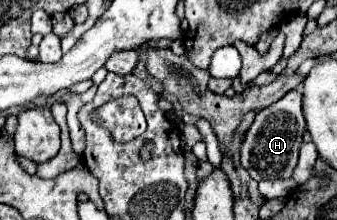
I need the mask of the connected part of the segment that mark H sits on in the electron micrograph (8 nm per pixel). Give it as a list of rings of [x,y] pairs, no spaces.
[[[297,89],[283,95],[273,105],[261,109],[255,115],[253,125],[247,129],[245,139],[239,147],[239,161],[241,167],[245,167],[251,175],[251,179],[289,179],[299,157],[299,147],[303,143],[303,131],[305,131],[305,117],[301,107],[301,93]]]

